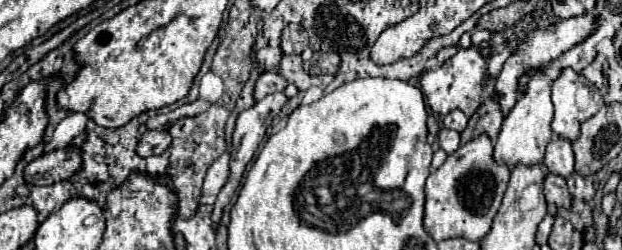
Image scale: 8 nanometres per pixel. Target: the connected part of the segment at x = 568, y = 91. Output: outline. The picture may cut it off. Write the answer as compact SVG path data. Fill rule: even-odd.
M569 68L555 80L551 94L555 104L551 128L555 134L569 140L575 140L579 136L579 124L603 106L599 88Z

